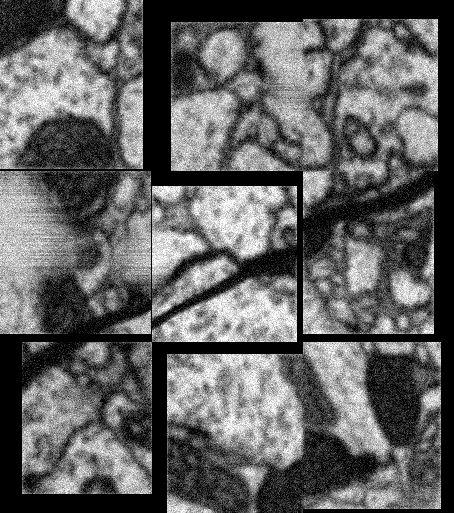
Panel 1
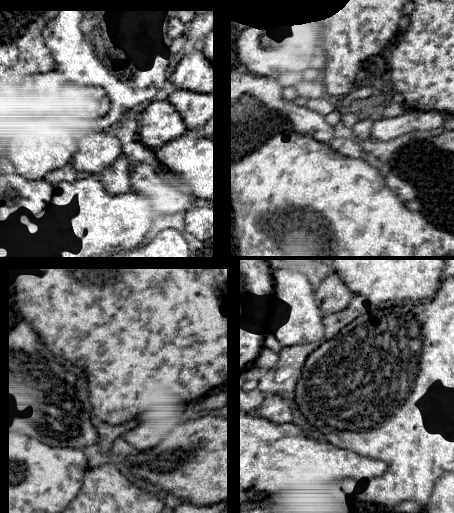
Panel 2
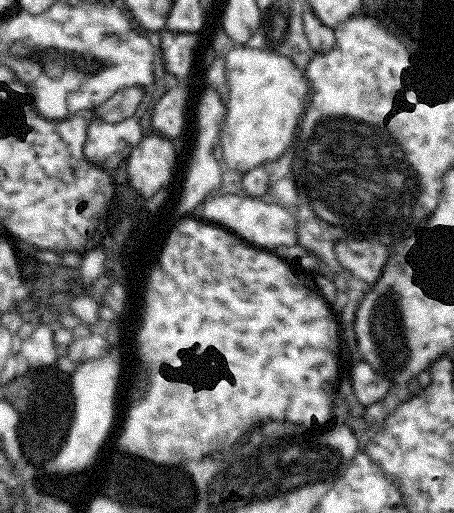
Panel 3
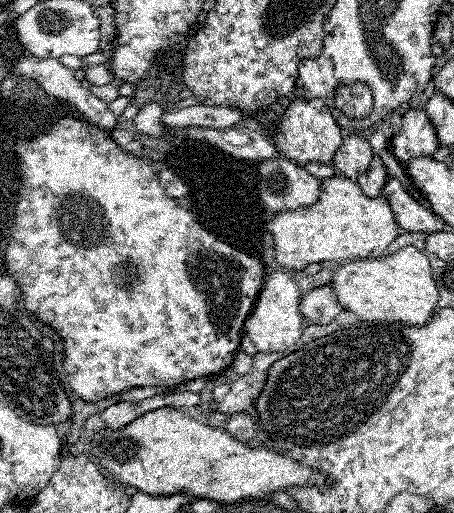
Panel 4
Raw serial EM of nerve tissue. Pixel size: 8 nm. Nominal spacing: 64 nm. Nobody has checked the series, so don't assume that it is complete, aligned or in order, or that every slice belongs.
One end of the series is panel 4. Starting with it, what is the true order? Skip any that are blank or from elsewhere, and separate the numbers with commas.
4, 2, 3, 1

